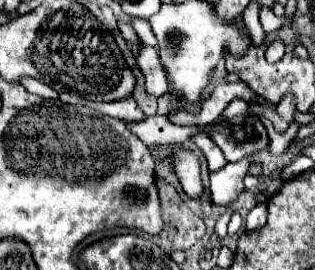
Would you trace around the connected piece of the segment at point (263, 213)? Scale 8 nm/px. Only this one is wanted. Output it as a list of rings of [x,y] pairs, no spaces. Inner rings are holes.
[[[259,203],[259,205],[255,205],[255,207],[249,211],[249,215],[247,215],[247,219],[245,219],[245,229],[247,229],[247,231],[255,231],[255,229],[263,227],[265,221],[267,221],[267,205],[265,205],[265,203]]]

